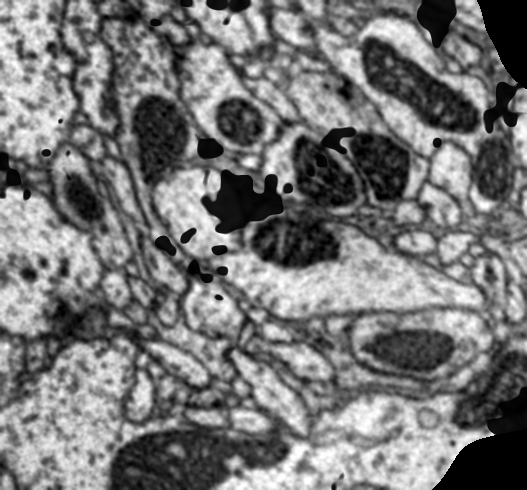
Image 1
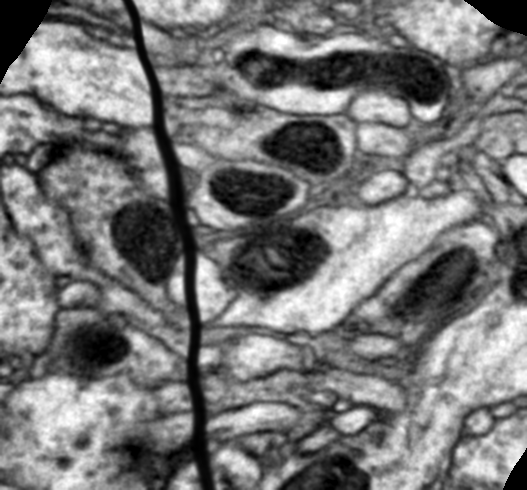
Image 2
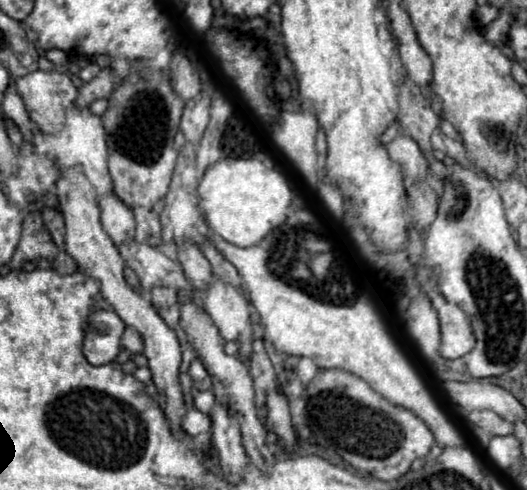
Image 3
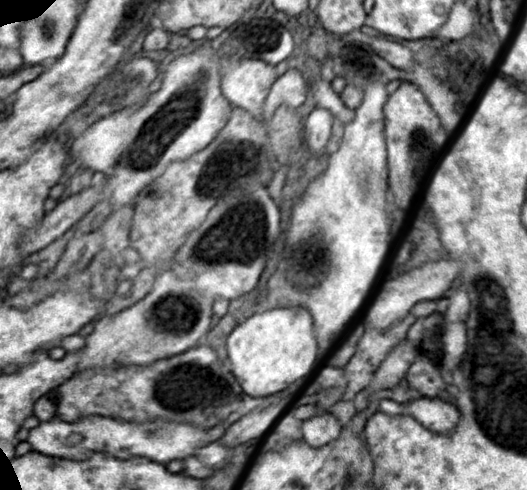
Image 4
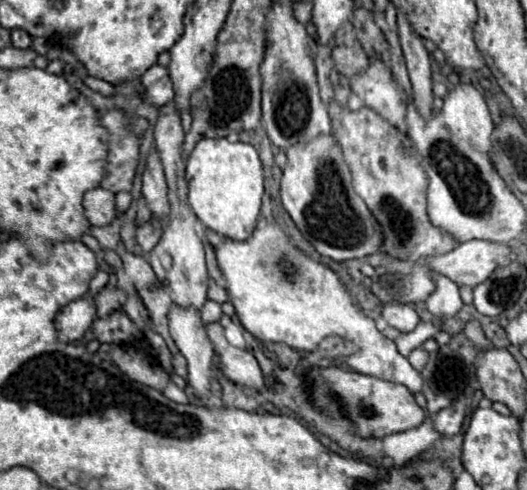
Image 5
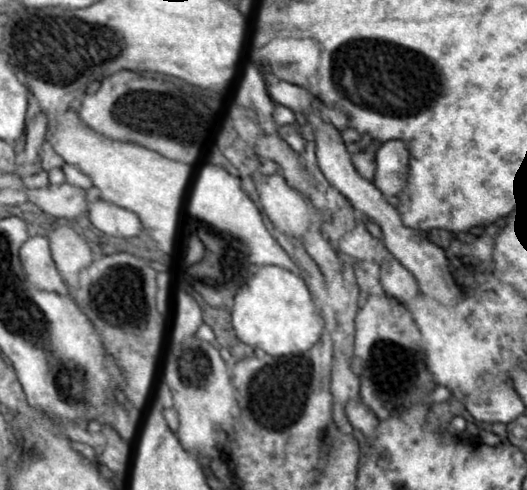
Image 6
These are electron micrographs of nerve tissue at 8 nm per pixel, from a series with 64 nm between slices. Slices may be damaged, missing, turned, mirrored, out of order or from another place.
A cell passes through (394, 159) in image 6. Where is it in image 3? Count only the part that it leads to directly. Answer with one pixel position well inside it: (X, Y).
(103, 330)

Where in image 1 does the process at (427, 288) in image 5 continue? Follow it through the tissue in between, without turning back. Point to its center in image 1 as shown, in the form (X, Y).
(405, 213)

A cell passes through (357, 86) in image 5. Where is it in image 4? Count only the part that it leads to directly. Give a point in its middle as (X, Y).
(114, 233)

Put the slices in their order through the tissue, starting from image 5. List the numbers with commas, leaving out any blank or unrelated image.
5, 4, 1, 2, 6, 3

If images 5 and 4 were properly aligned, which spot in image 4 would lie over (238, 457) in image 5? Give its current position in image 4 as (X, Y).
(489, 229)

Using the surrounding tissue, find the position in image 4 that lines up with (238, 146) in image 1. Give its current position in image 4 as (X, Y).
(206, 314)

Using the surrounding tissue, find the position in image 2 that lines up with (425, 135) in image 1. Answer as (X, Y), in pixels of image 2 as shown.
(330, 98)

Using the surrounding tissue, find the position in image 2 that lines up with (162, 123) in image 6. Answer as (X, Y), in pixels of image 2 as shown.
(434, 279)

